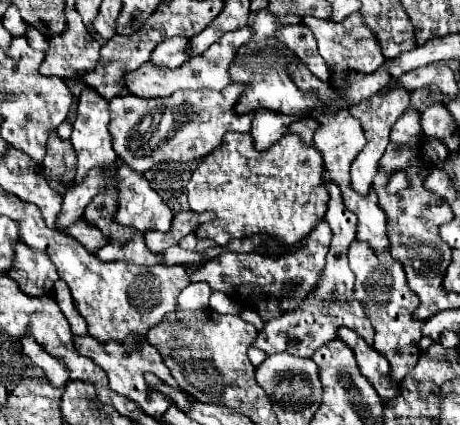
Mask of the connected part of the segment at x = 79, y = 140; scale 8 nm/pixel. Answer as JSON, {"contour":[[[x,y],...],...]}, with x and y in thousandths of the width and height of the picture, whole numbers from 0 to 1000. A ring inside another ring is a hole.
{"contour":[[[180,207],[176,212],[176,226],[172,226],[172,268],[167,268],[167,282],[159,292],[159,320],[154,320],[154,334],[163,344],[163,358],[167,358],[167,419],[163,428],[172,428],[189,405],[193,395],[202,391],[246,391],[254,386],[254,362],[246,353],[246,339],[241,339],[241,320],[237,320],[237,259],[233,259],[233,235],[224,226],[211,226],[211,216],[202,216],[202,207]]]}

